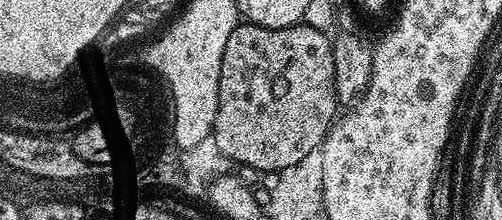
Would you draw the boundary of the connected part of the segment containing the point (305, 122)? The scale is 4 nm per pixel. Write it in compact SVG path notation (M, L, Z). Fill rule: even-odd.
M240 22L237 27L231 31L231 36L227 39L227 46L223 53L223 66L220 67L220 89L219 89L219 107L216 111L216 123L213 124L212 138L217 145L219 153L222 156L235 161L238 166L251 166L262 173L276 171L282 173L287 168L297 165L303 161L309 152L320 148L322 142L327 138L337 114L335 111L339 108L337 92L335 91L335 65L332 38L322 29L313 28L304 23L292 25L287 28L265 28L249 22Z

